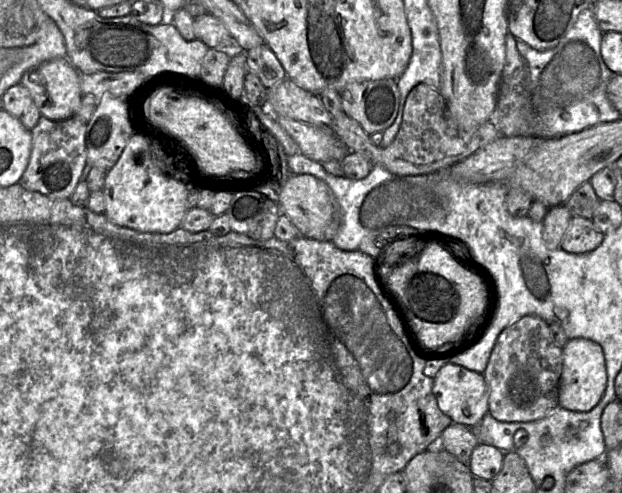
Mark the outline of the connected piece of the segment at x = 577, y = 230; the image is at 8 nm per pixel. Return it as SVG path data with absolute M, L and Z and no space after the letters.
M573 216L564 234L560 248L572 254L583 254L595 250L605 235L599 231L591 219Z

